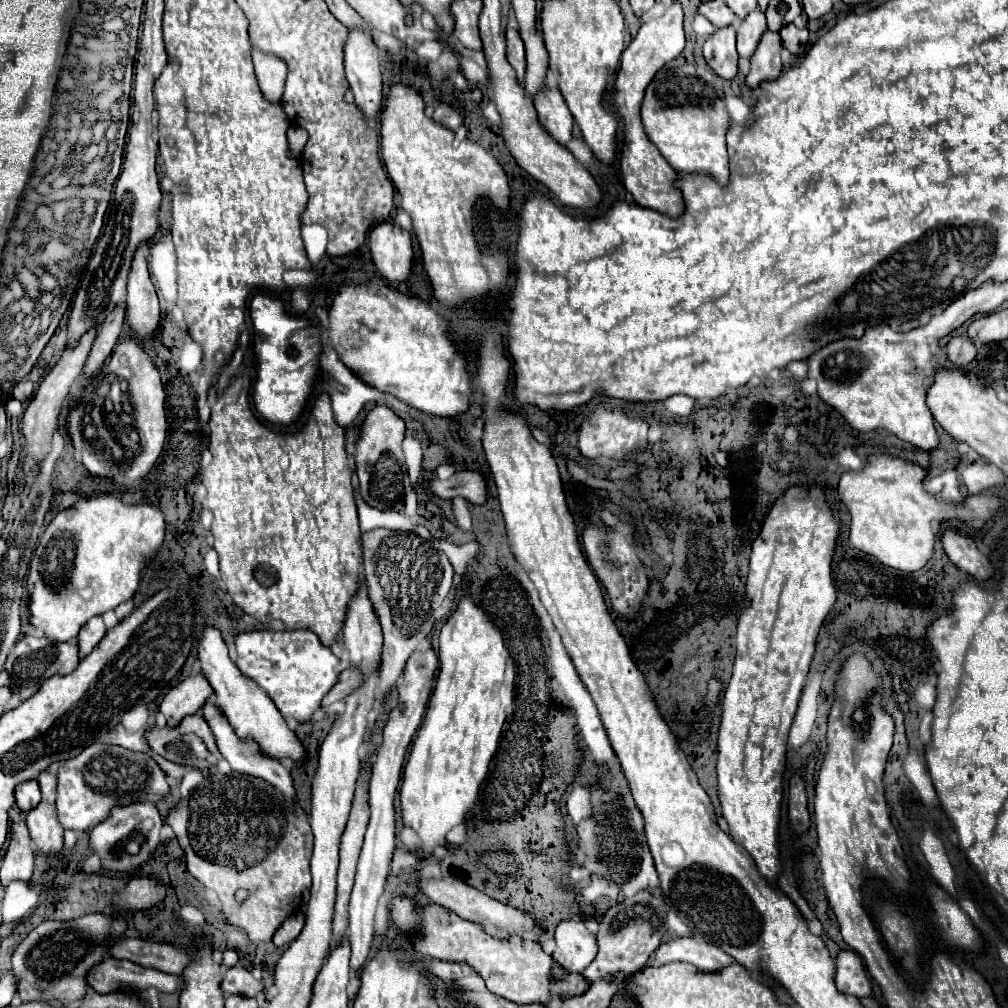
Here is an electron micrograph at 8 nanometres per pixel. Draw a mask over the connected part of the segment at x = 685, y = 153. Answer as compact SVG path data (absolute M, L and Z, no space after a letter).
M664 67L646 87L642 101L644 131L678 173L706 171L720 185L728 183L728 121L724 99L702 79L692 77L690 69Z

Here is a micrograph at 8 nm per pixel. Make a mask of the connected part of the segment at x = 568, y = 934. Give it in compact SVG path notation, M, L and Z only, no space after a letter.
M572 917L556 927L556 951L552 959L568 973L582 973L596 957L596 937L588 933L582 917Z

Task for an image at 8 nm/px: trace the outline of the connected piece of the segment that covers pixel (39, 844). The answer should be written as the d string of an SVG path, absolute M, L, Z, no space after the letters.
M48 769L38 777L42 789L42 801L36 809L28 811L26 823L30 837L38 851L58 853L62 849L62 831L60 821L56 821L56 775Z

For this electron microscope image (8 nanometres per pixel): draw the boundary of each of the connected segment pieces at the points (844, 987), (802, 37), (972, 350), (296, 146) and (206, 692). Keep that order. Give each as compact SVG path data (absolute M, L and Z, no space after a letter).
M840 951L836 957L836 987L842 993L854 995L858 999L872 995L872 985L862 963L862 957L854 951Z
M790 23L790 25L784 25L784 29L780 29L780 37L782 37L784 47L796 55L798 51L804 51L806 47L808 29L806 27L798 29L794 23Z
M952 337L950 343L946 345L946 353L954 369L966 369L970 361L974 361L976 357L976 347L966 337Z
M290 125L290 129L288 129L288 143L290 143L290 149L294 151L294 153L302 153L302 149L304 149L304 145L306 145L306 141L308 141L308 133L304 131L304 129L300 129L298 125Z
M202 673L178 683L160 703L160 711L166 717L166 725L176 727L186 715L194 715L196 711L200 711L200 707L206 703L208 697L212 697L212 693L214 691Z

